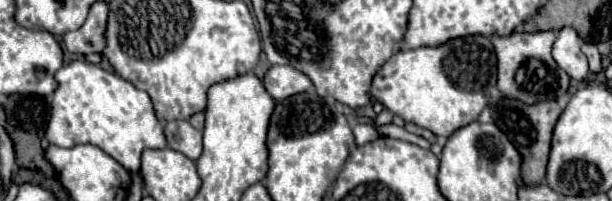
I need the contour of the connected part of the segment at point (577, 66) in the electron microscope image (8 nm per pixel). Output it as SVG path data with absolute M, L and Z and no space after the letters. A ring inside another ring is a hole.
M563 27L553 45L553 59L575 81L583 81L589 75L587 57L581 51L581 41L575 29Z

